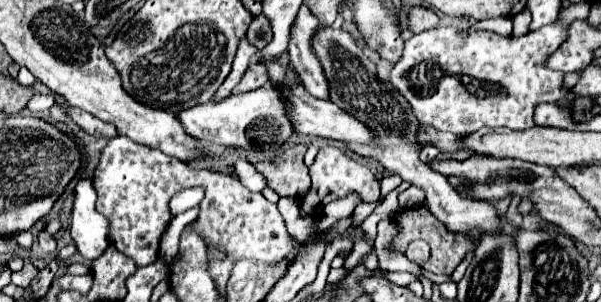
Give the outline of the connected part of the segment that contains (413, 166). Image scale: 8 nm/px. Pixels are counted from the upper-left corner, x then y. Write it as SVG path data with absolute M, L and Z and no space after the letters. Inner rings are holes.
M332 27L316 29L312 37L312 51L318 57L324 75L328 79L330 101L334 101L354 119L360 119L376 137L372 143L360 143L360 145L348 143L346 147L352 153L362 157L372 157L378 163L382 163L388 171L396 171L404 181L422 187L426 191L426 203L432 215L436 215L450 231L462 233L480 227L484 233L490 233L500 225L502 229L512 233L512 227L508 227L508 223L504 225L504 217L498 217L492 205L484 201L460 199L460 195L452 191L444 175L432 171L424 161L420 161L420 151L422 151L422 145L418 141L420 121L414 117L410 103L400 95L400 91L396 91L390 81L382 81L376 75L374 61L366 57L362 47L350 37L348 31L332 29Z

